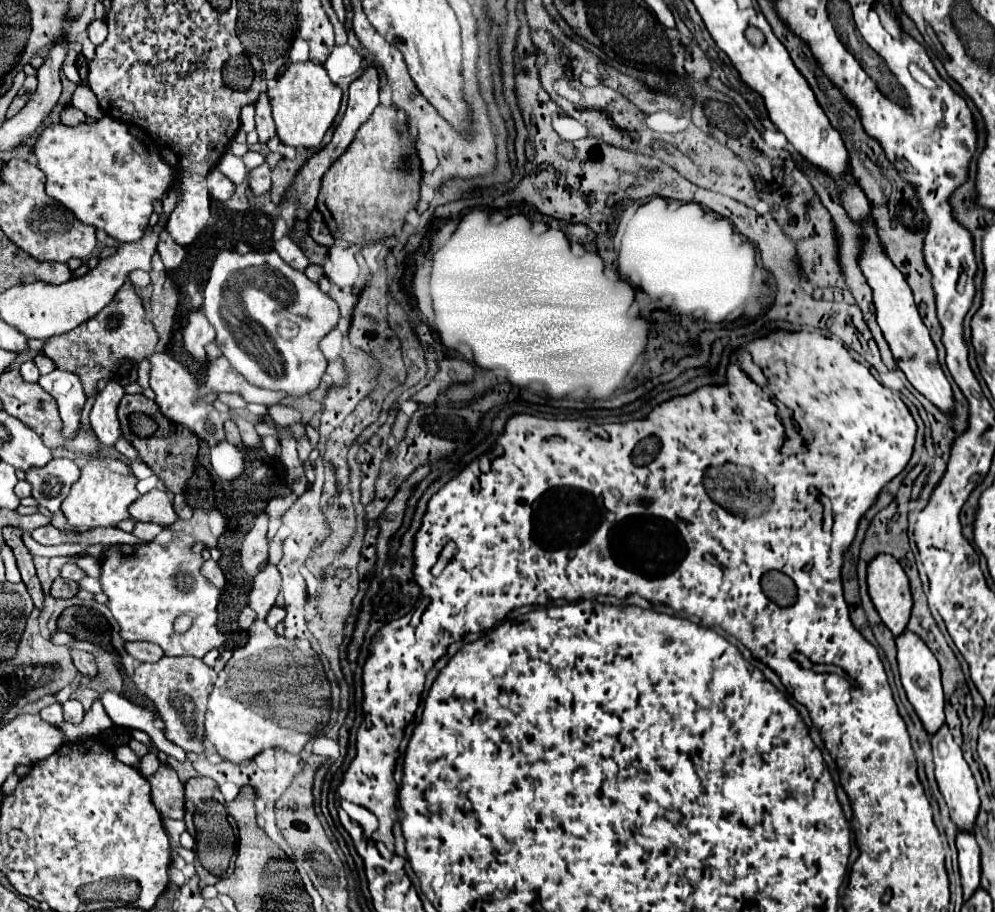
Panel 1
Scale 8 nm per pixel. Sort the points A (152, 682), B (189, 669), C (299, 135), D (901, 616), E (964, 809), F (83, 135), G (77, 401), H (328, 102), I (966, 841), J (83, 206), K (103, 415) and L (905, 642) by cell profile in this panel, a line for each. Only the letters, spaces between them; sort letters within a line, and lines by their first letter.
A B
C H
D
E
F J
G
I
K
L

